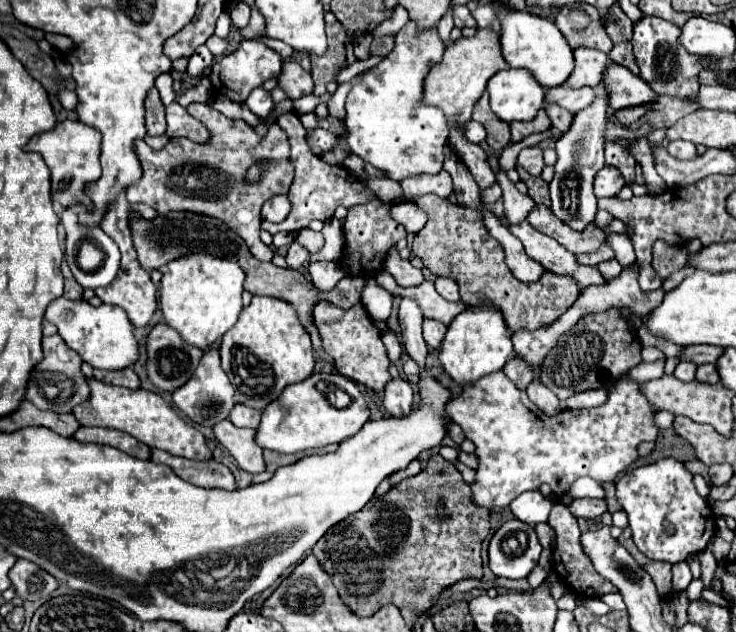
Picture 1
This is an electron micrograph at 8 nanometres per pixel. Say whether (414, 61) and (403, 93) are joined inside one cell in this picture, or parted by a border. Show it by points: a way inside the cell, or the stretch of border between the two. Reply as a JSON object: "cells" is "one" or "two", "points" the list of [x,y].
{"cells":"one","points":[[411,77]]}

